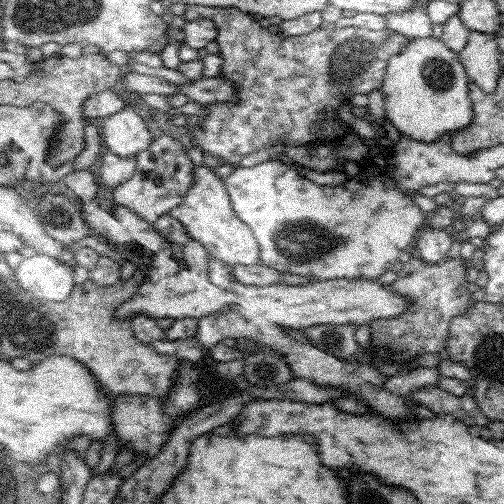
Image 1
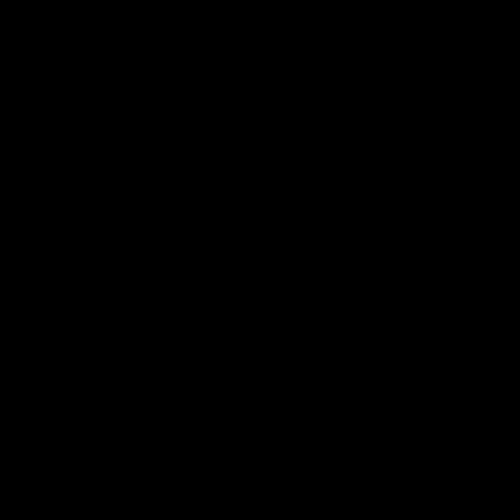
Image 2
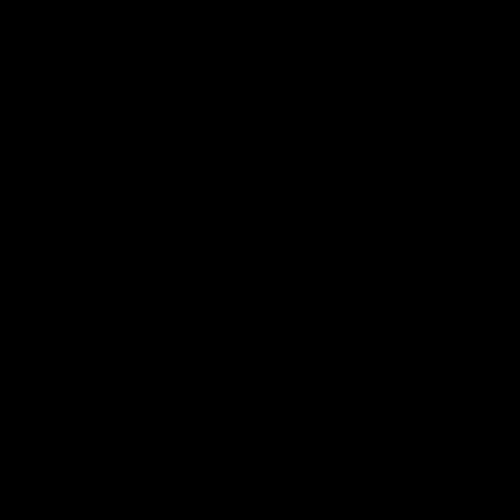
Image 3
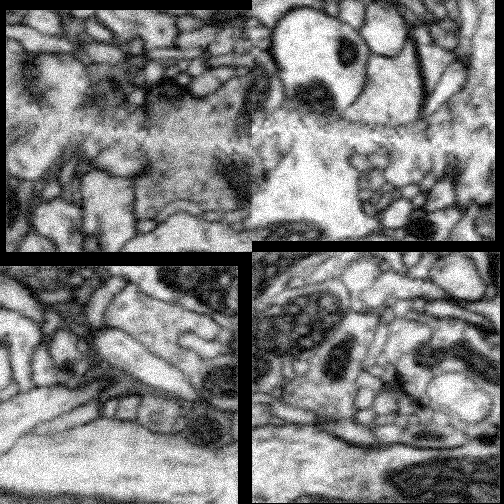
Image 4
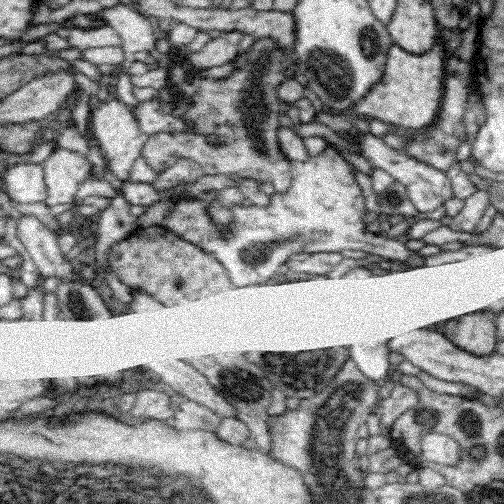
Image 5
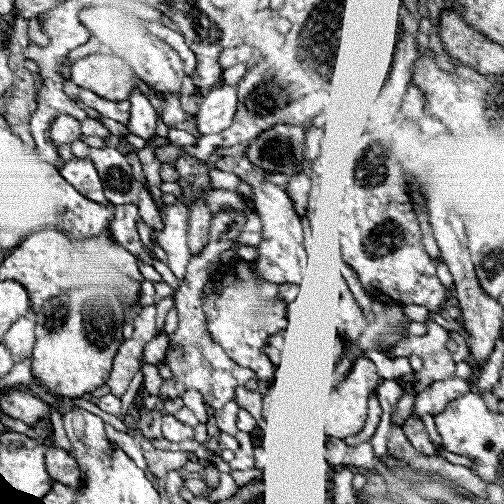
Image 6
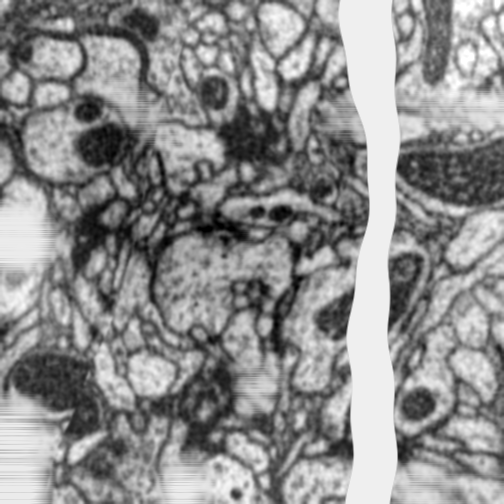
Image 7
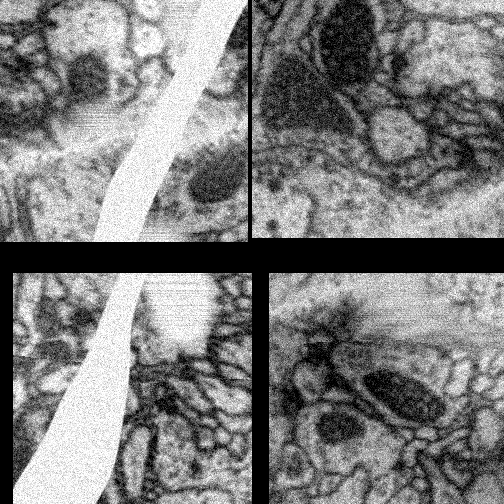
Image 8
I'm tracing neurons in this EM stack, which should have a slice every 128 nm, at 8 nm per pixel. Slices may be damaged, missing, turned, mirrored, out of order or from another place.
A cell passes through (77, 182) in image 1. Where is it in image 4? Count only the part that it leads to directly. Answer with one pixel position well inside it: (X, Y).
(8, 296)

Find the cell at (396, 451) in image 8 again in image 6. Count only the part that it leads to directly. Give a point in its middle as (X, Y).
(494, 245)

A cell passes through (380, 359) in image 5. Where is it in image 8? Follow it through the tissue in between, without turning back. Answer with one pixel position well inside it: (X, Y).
(135, 457)

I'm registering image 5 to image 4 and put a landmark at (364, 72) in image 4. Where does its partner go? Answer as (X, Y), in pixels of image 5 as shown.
(387, 73)

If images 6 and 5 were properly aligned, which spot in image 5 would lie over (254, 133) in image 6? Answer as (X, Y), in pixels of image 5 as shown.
(328, 368)

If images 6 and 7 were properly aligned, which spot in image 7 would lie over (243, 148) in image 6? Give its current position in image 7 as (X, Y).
(338, 177)

